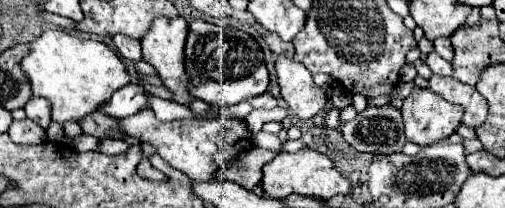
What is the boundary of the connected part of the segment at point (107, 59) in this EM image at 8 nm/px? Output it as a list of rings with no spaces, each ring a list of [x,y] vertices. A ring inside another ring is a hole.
[[[45,29],[29,43],[29,55],[21,59],[21,71],[27,75],[33,95],[51,103],[51,117],[57,123],[79,121],[111,97],[113,91],[129,83],[123,61],[105,43],[75,37],[61,29]]]

